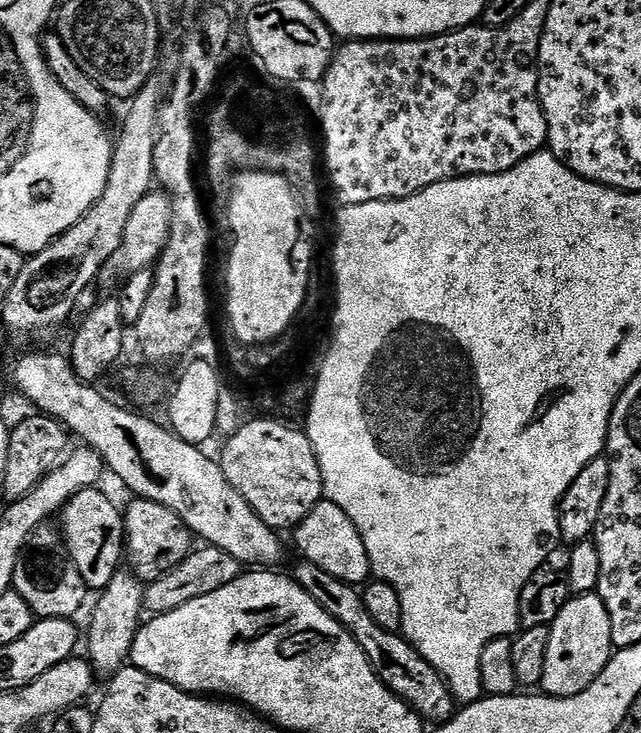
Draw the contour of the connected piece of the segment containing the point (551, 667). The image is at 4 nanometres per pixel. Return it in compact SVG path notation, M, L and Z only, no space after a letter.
M576 594L551 625L552 638L547 654L547 672L539 687L549 696L582 694L600 677L614 655L612 618L599 594Z

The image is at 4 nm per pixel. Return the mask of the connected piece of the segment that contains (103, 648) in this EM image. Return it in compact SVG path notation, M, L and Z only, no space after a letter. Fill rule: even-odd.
M121 570L107 586L102 589L100 601L92 612L92 625L86 628L87 655L95 671L115 674L129 663L132 643L142 623L140 615L146 612L146 588L135 571ZM92 655L92 656L91 656Z

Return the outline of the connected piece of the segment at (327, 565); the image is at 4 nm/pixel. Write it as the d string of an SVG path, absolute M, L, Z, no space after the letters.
M321 499L314 506L314 510L306 514L303 522L295 525L295 532L296 544L305 561L334 574L336 578L342 578L347 584L363 585L373 575L372 563L362 534L348 517L346 510L342 510L342 506L338 506L333 500Z

